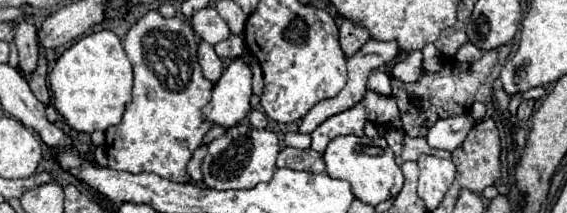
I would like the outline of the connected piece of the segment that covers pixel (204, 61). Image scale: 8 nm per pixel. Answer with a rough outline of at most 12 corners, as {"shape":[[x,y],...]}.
{"shape":[[207,42],[199,44],[199,64],[203,76],[217,82],[223,62]]}

